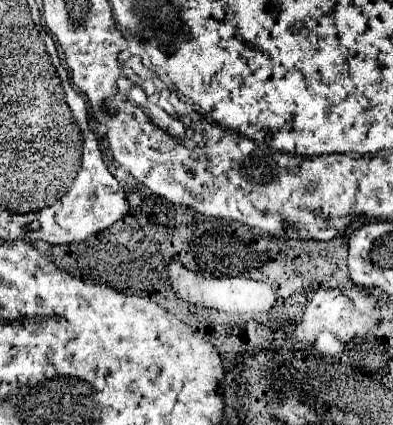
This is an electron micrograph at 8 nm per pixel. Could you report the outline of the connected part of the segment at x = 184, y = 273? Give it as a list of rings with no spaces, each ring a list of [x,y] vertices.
[[[172,260],[166,268],[168,280],[172,290],[176,292],[178,298],[202,306],[202,308],[212,308],[220,310],[226,314],[236,314],[236,316],[250,316],[250,308],[256,306],[256,314],[268,312],[276,304],[276,292],[272,286],[258,282],[258,280],[248,280],[248,278],[204,278],[202,274],[196,274],[188,270],[184,264]]]

